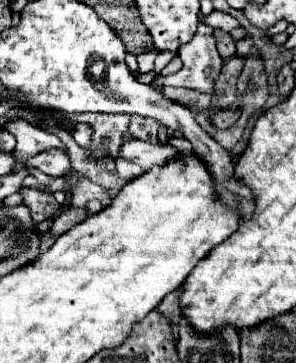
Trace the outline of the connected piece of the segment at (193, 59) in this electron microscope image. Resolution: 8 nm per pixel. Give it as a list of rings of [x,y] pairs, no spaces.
[[[200,23],[192,41],[188,41],[178,49],[178,55],[184,63],[182,69],[168,77],[157,75],[150,86],[153,89],[163,85],[186,87],[202,93],[214,93],[214,81],[218,79],[224,61],[216,51],[212,31],[214,31],[212,27],[206,27]]]

